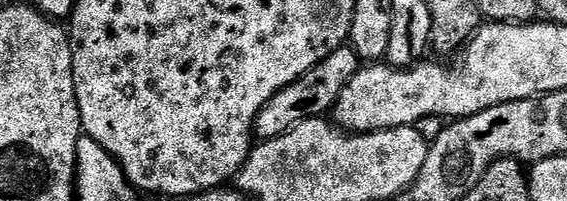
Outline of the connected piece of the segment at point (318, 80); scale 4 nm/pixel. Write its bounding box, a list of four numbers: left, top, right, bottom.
[253,44,363,140]

